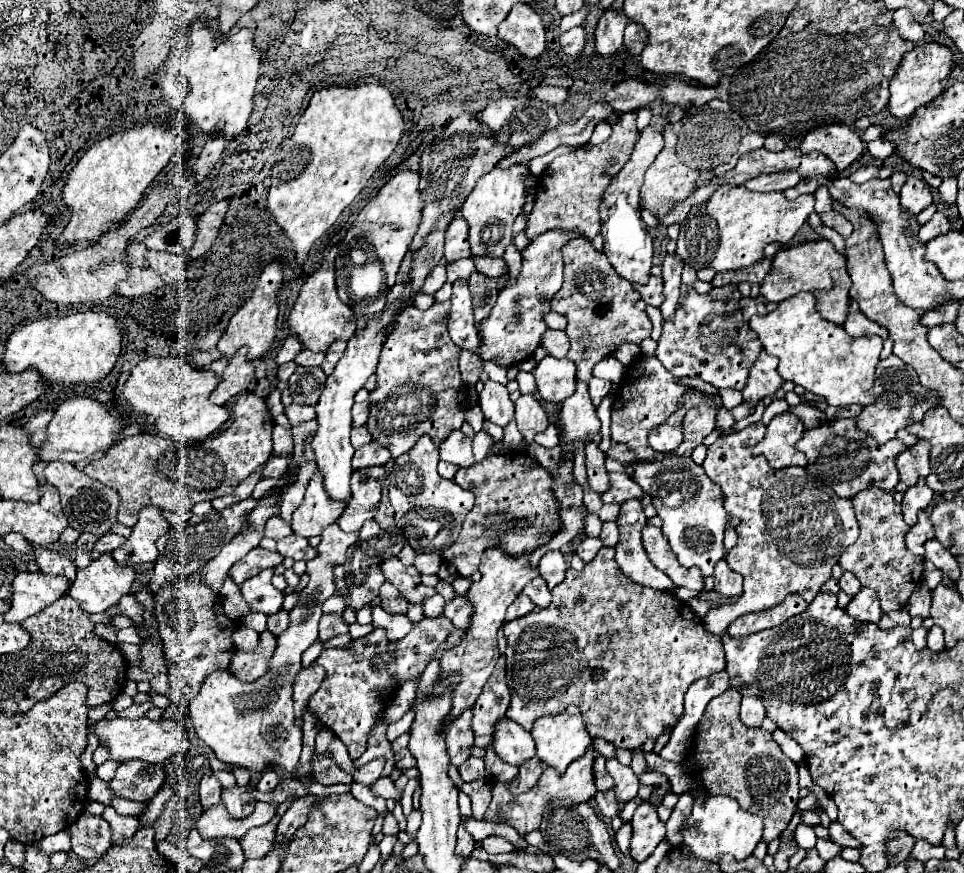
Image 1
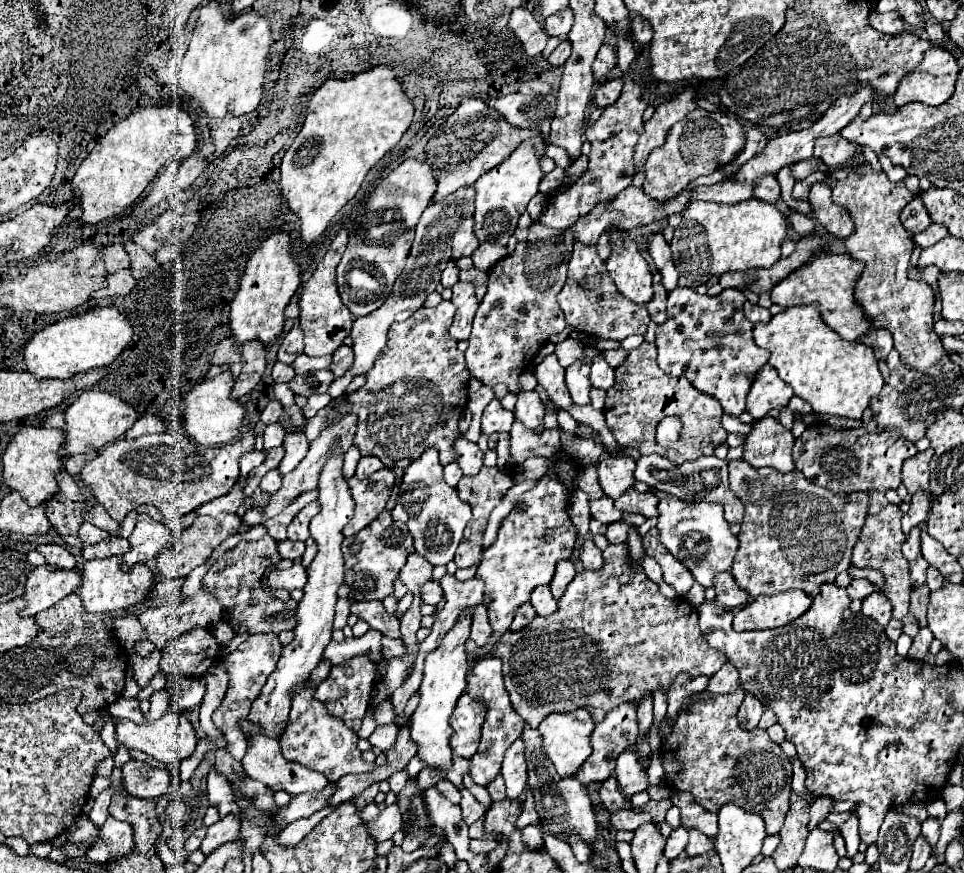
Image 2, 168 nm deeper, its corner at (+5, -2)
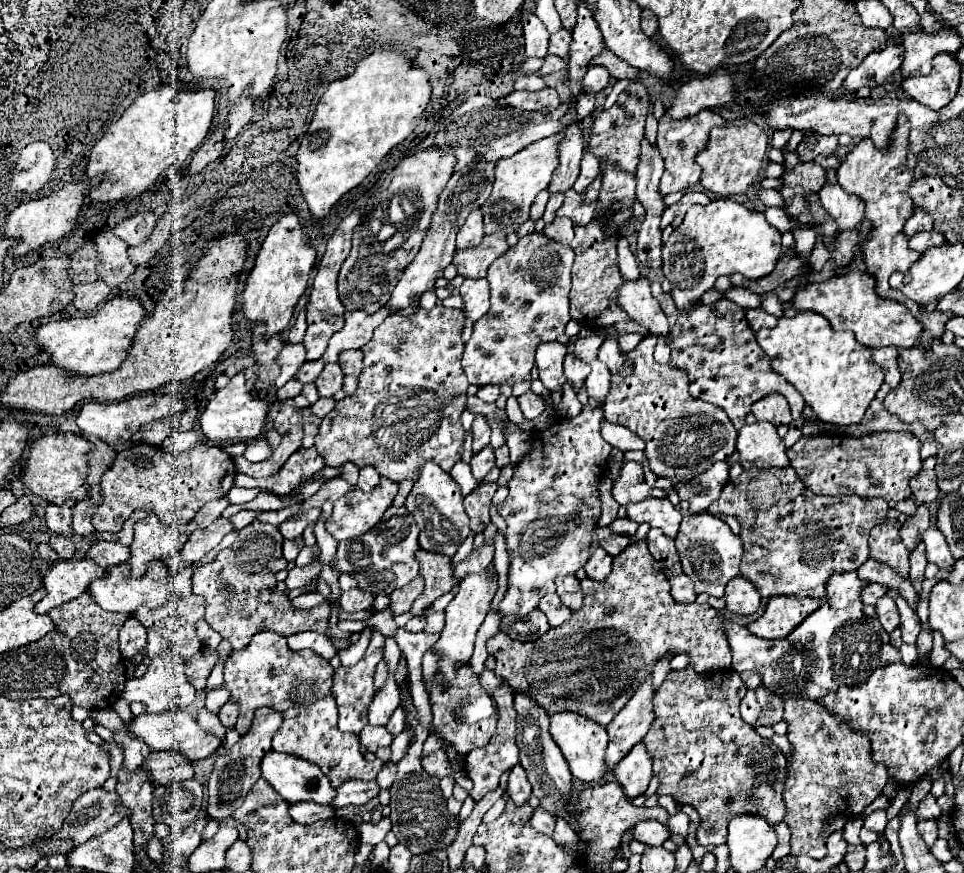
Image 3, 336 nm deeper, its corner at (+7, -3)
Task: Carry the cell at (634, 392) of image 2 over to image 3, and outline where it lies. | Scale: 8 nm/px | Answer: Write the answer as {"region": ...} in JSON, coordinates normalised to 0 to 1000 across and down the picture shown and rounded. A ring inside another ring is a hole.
{"region":[[[671,384],[650,404],[657,416],[657,427],[634,434],[634,448],[628,459],[628,480],[650,487],[669,505],[669,521],[682,546],[717,549],[738,535],[740,528],[756,528],[762,517],[765,494],[748,466],[717,457],[713,448],[715,434],[709,425],[696,418],[684,418],[677,411],[679,393],[682,386]]]}

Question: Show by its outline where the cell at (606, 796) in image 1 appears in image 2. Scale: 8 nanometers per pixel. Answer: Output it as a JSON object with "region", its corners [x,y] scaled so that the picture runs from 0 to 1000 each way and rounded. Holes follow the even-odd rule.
{"region":[[[642,928],[640,932],[634,932],[634,942],[640,951],[655,951],[659,953],[665,944],[677,942],[671,930],[657,930],[657,928]]]}

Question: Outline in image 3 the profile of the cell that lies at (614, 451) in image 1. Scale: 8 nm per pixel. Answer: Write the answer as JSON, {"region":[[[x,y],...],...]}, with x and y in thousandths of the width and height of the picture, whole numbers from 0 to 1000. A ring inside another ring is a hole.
{"region":[[[580,391],[563,393],[557,397],[555,418],[559,423],[559,434],[570,448],[584,448],[584,411],[588,407],[588,397]]]}

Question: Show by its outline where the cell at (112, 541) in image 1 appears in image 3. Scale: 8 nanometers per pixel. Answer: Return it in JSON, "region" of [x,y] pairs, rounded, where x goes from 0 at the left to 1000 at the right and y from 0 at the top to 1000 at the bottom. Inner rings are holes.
{"region":[[[101,620],[92,631],[90,640],[99,643],[103,649],[111,652],[123,645],[130,645],[134,640],[134,627],[119,622],[119,620]]]}

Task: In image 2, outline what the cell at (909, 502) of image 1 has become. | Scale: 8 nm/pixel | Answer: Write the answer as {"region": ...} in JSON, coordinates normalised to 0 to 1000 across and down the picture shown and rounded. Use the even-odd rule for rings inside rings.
{"region":[[[953,561],[953,564],[947,566],[947,573],[945,573],[943,580],[945,580],[943,586],[937,591],[937,609],[939,612],[943,612],[945,605],[962,598],[962,589],[966,584],[966,570],[964,570],[964,566]]]}

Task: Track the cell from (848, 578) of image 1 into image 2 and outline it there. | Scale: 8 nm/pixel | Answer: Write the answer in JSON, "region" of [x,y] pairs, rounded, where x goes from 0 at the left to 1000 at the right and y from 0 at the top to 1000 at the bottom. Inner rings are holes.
{"region":[[[885,664],[881,671],[879,671],[879,680],[881,685],[899,685],[901,680],[910,678],[910,671],[904,669],[901,664]]]}

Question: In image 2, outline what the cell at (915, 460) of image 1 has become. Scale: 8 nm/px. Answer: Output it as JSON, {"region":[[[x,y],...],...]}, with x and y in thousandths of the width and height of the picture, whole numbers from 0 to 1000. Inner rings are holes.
{"region":[[[964,513],[943,525],[943,529],[937,532],[937,554],[943,561],[943,566],[964,559],[964,527],[966,525],[968,525],[968,515]]]}

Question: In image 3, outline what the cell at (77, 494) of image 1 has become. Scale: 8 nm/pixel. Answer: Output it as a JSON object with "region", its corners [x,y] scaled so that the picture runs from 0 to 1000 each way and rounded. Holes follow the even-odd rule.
{"region":[[[74,572],[74,574],[67,574],[63,581],[49,578],[47,595],[49,595],[49,604],[51,604],[55,611],[70,613],[70,615],[76,613],[76,604],[74,604],[74,585],[76,585],[76,578],[78,578],[76,572]]]}

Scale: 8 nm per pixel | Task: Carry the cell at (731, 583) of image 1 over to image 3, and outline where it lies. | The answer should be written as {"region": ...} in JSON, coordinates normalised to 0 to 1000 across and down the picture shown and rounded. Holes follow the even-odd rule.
{"region":[[[769,659],[758,663],[758,668],[754,668],[754,677],[752,677],[750,686],[752,686],[752,698],[767,702],[767,704],[783,702],[789,691],[785,675]]]}

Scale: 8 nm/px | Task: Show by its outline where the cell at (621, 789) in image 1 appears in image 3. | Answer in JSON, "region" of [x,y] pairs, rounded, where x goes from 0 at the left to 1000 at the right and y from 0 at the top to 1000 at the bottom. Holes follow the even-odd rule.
{"region":[[[661,851],[655,858],[655,865],[648,865],[636,879],[636,888],[652,915],[669,908],[675,885],[677,885],[675,883],[675,867],[671,865],[671,858],[667,851]]]}

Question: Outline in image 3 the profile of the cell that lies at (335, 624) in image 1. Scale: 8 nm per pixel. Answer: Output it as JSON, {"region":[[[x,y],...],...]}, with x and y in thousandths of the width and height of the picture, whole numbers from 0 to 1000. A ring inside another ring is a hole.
{"region":[[[364,675],[360,679],[354,682],[354,698],[358,702],[370,702],[370,700],[379,700],[387,693],[387,682],[383,682],[381,677],[374,675]]]}

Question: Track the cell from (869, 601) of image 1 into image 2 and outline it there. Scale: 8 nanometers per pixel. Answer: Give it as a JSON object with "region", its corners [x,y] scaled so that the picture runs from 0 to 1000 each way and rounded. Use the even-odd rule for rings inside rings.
{"region":[[[906,678],[901,685],[897,685],[895,687],[895,696],[893,696],[893,701],[897,706],[904,706],[914,717],[920,717],[922,715],[924,699],[926,699],[926,694],[922,692],[922,687],[918,685],[918,680],[914,680],[914,678]]]}

